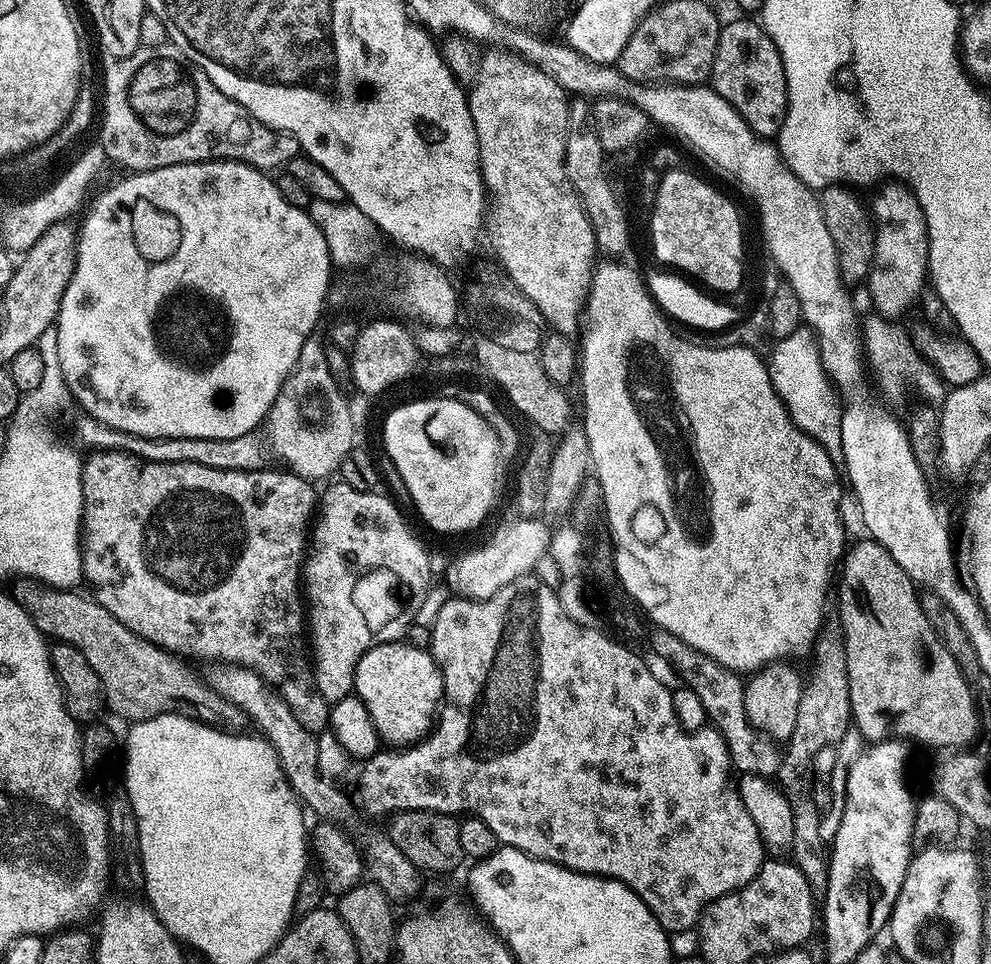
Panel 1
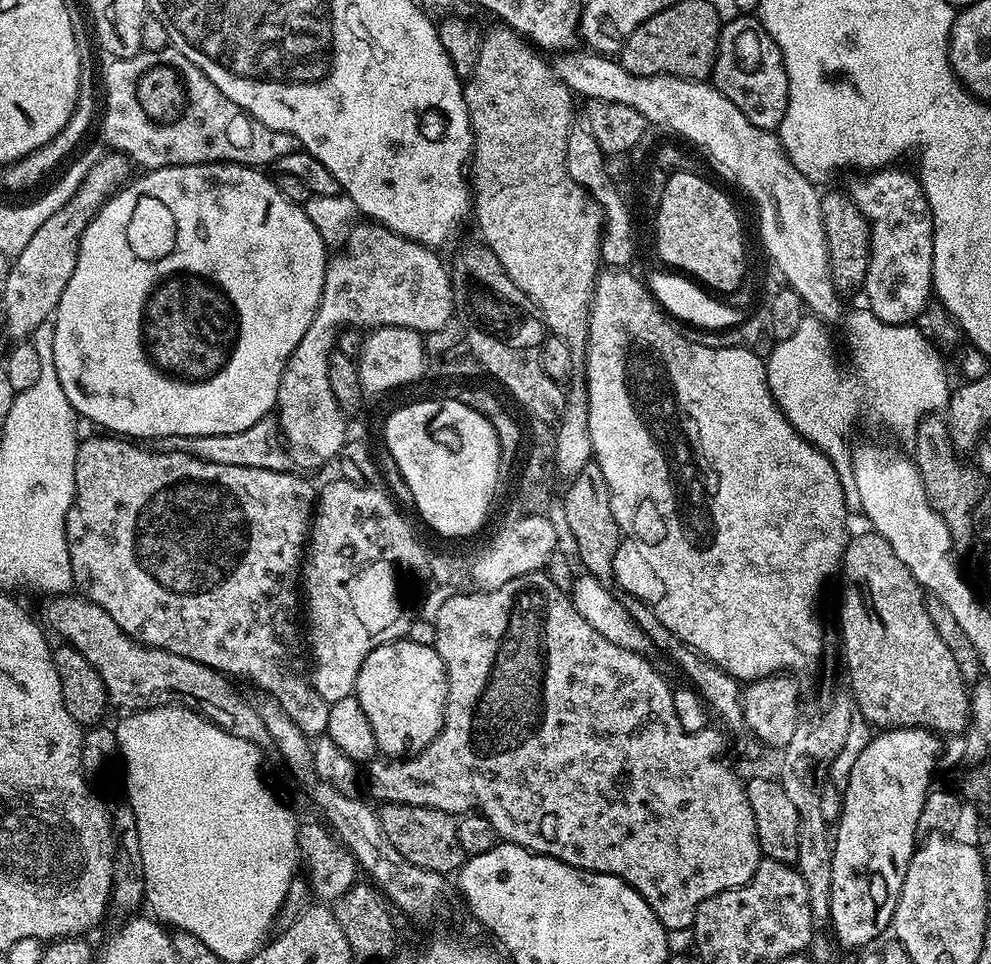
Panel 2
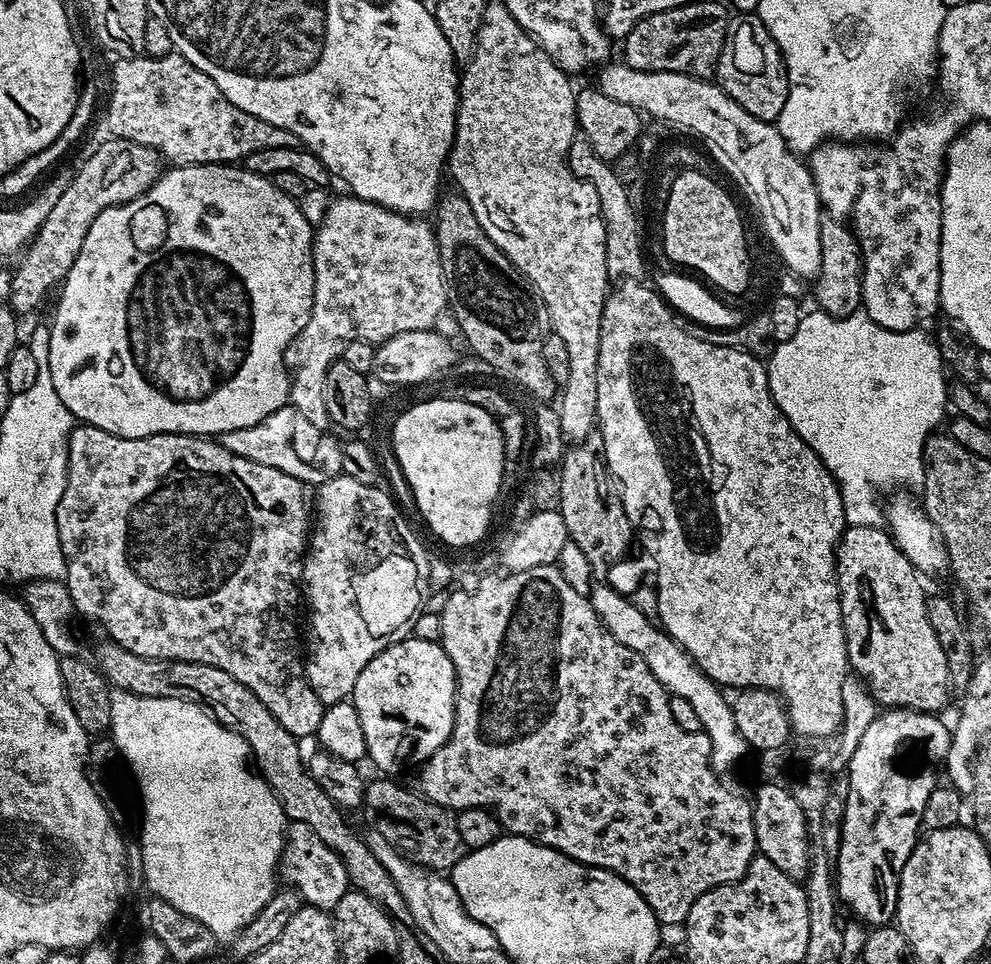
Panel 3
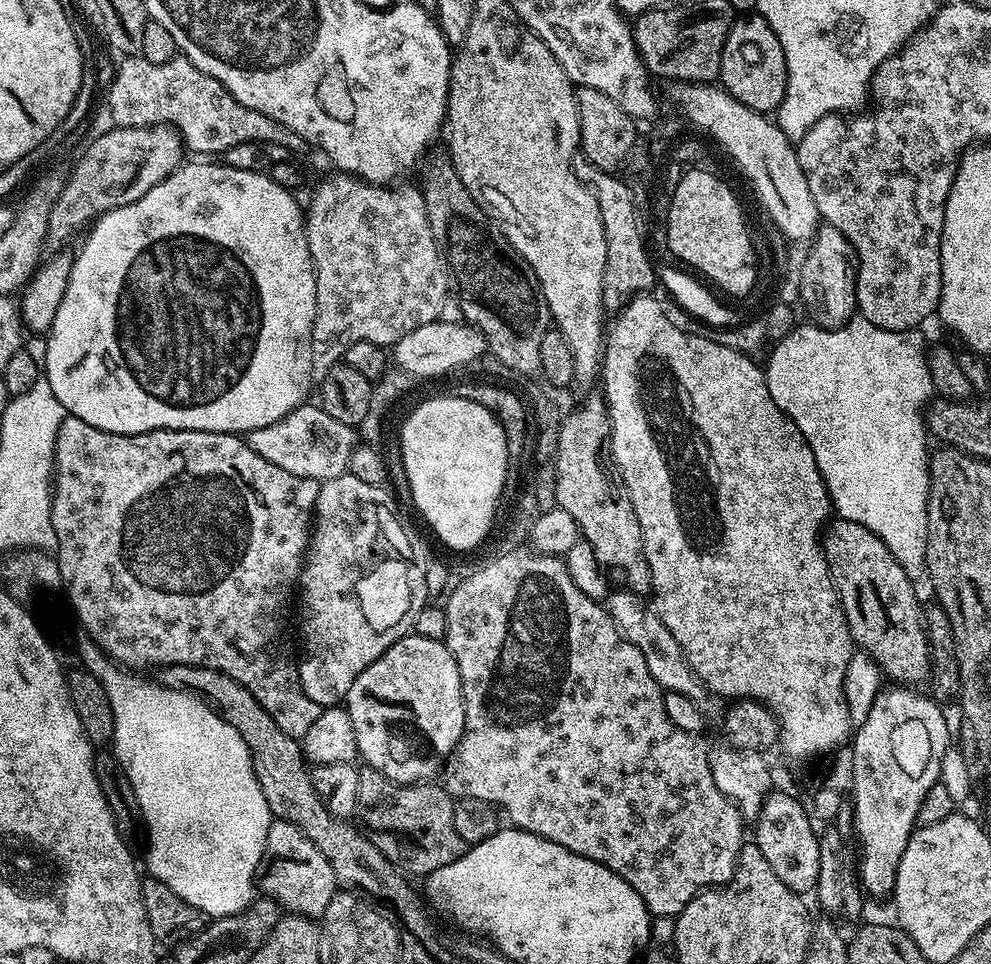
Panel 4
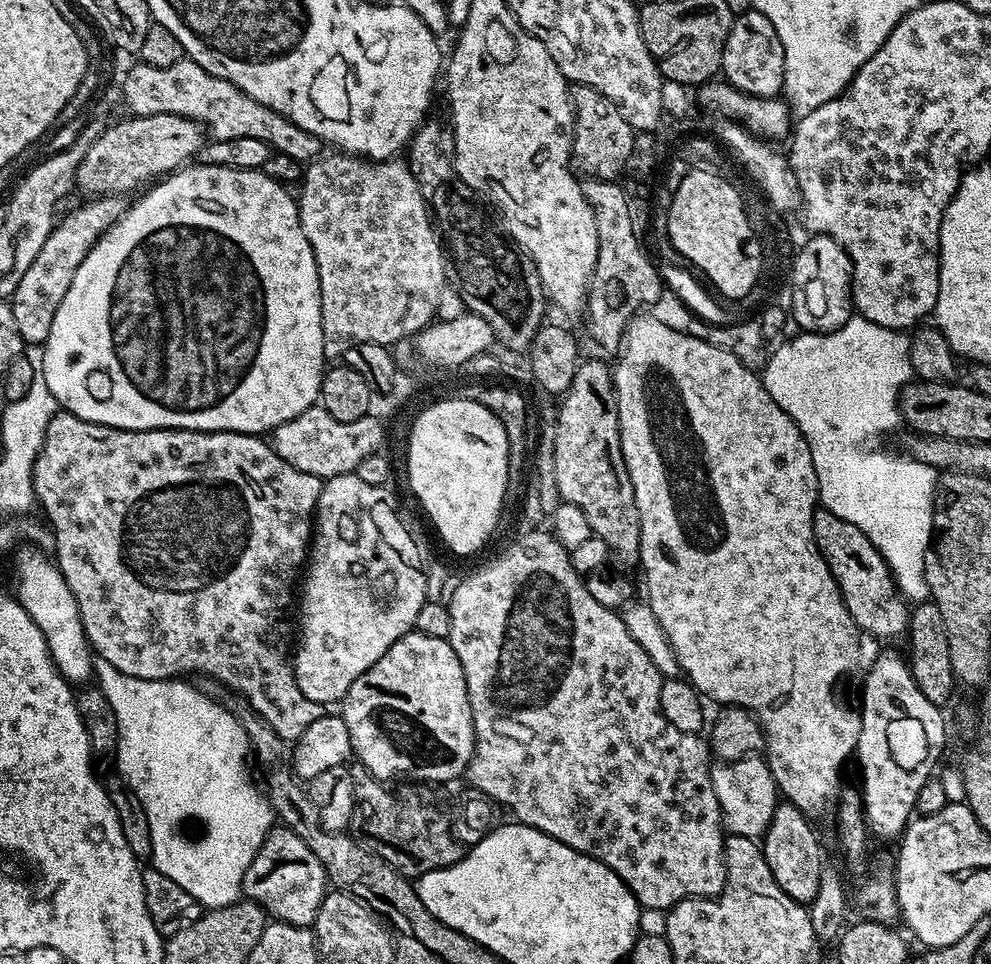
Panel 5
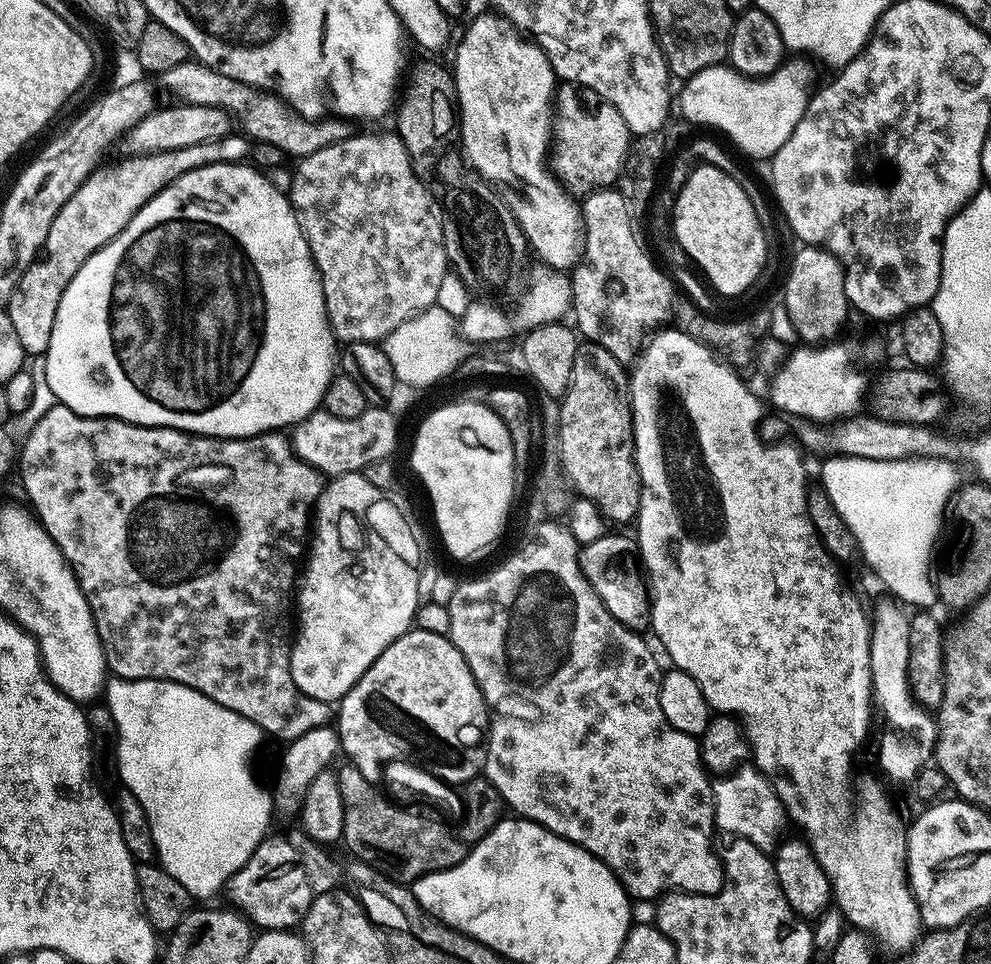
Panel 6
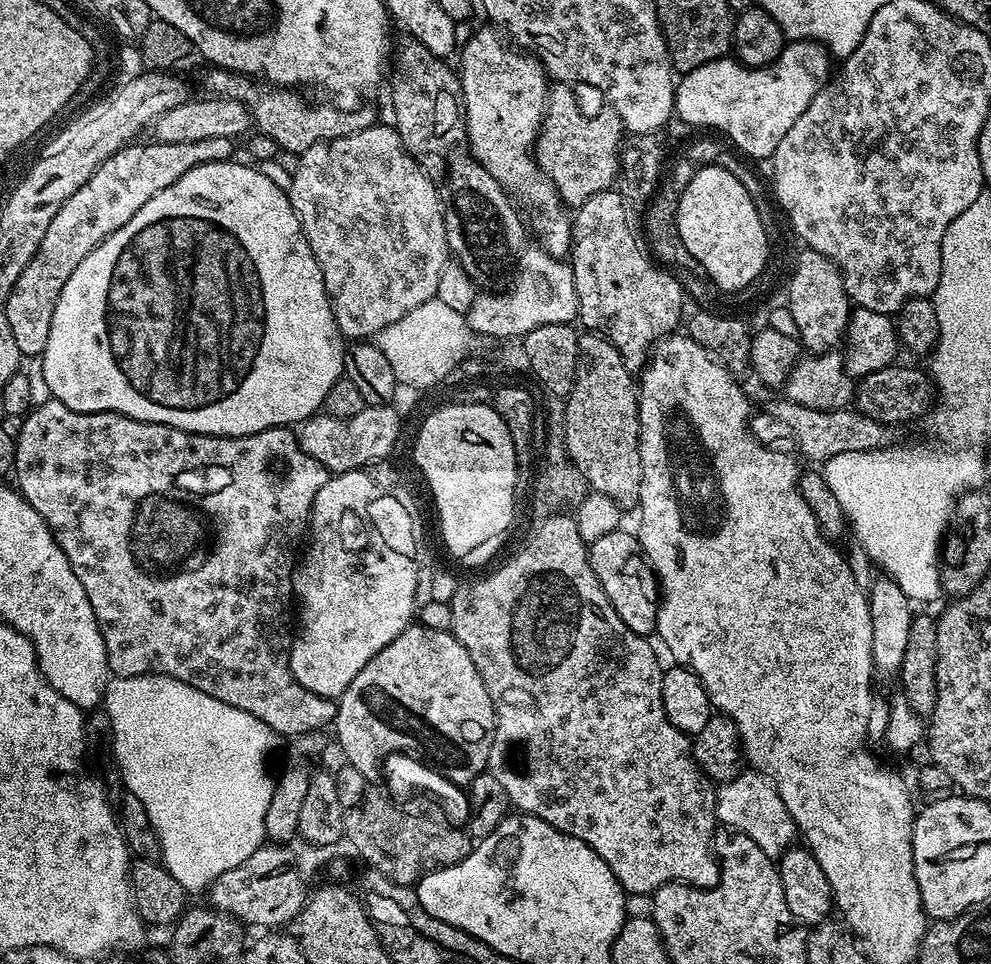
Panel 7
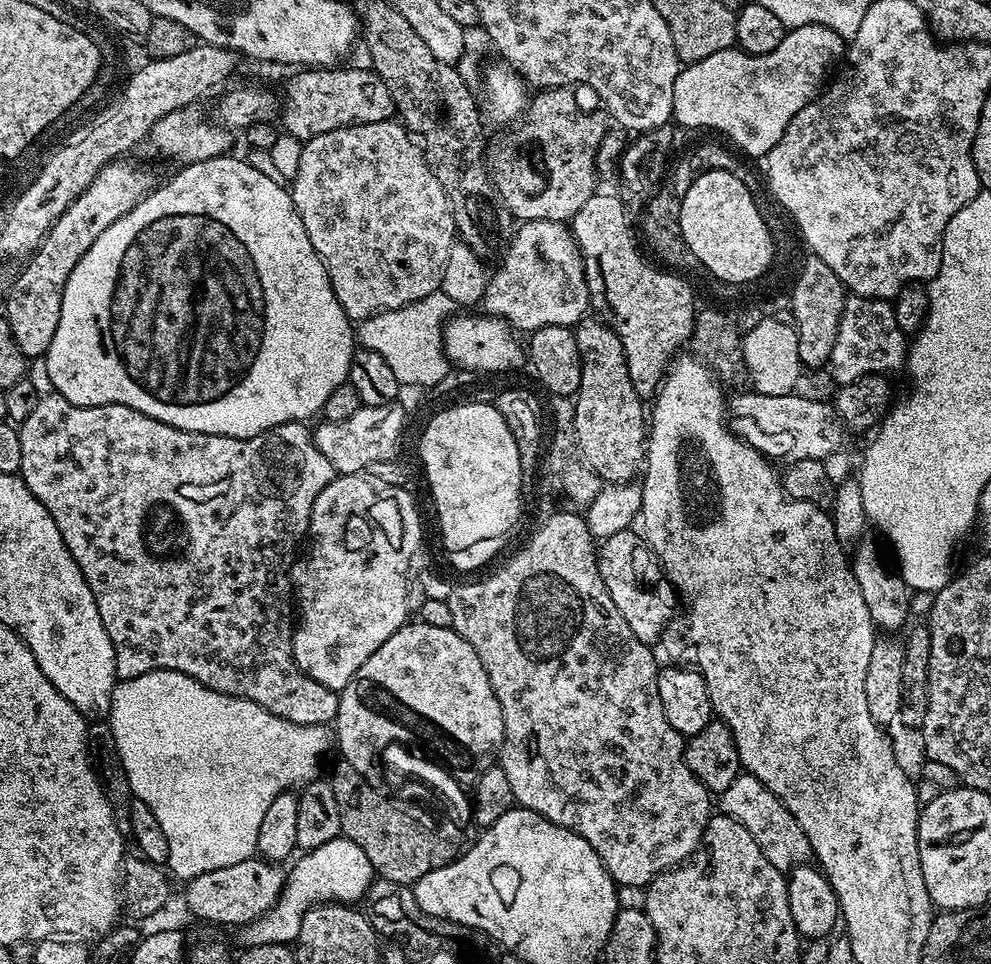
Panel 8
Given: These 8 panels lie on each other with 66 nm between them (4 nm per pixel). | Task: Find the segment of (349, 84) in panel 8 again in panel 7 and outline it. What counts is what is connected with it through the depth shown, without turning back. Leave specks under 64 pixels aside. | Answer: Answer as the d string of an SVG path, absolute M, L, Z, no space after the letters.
M212 70L212 73L208 76L208 88L212 91L209 93L215 94L217 97L231 97L231 99L238 101L239 104L245 104L248 111L252 113L252 122L255 131L266 138L274 138L274 142L278 142L278 146L285 153L293 152L293 154L299 154L310 150L310 146L314 146L318 142L342 138L346 134L358 134L358 130L366 130L377 123L378 120L375 110L367 108L367 106L361 106L359 108L338 108L328 103L329 105L316 104L311 108L310 105L303 104L292 93L295 91L289 90L287 87L273 86L267 82L257 82L255 79L241 75L237 75L234 79L233 73L223 70Z

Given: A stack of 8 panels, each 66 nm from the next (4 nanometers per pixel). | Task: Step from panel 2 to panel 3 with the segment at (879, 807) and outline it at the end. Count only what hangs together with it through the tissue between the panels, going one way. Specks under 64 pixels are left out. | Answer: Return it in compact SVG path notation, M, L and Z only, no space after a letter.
M912 708L881 711L867 726L847 766L848 793L842 796L841 846L834 859L835 893L839 903L843 907L845 904L868 926L891 925L896 915L900 875L921 835L922 810L926 810L926 798L938 787L936 771L941 771L952 741L949 725L944 725L940 718L930 712L915 712Z

